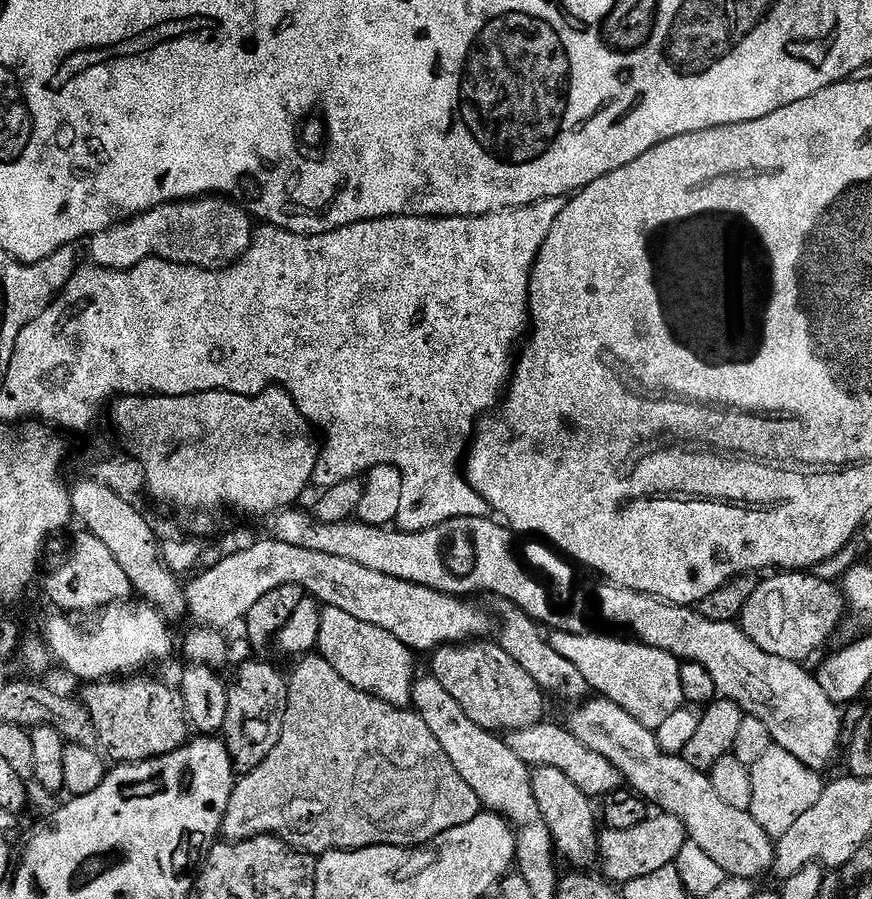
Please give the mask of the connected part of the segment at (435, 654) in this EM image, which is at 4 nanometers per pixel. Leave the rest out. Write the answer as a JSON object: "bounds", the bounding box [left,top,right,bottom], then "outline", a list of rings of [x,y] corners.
{"bounds":[430,642,546,734],"outline":[[[468,642],[445,644],[431,653],[430,675],[447,690],[454,702],[466,710],[466,718],[487,732],[507,734],[534,726],[545,719],[546,694],[536,685],[534,678],[500,648],[499,643]]]}

